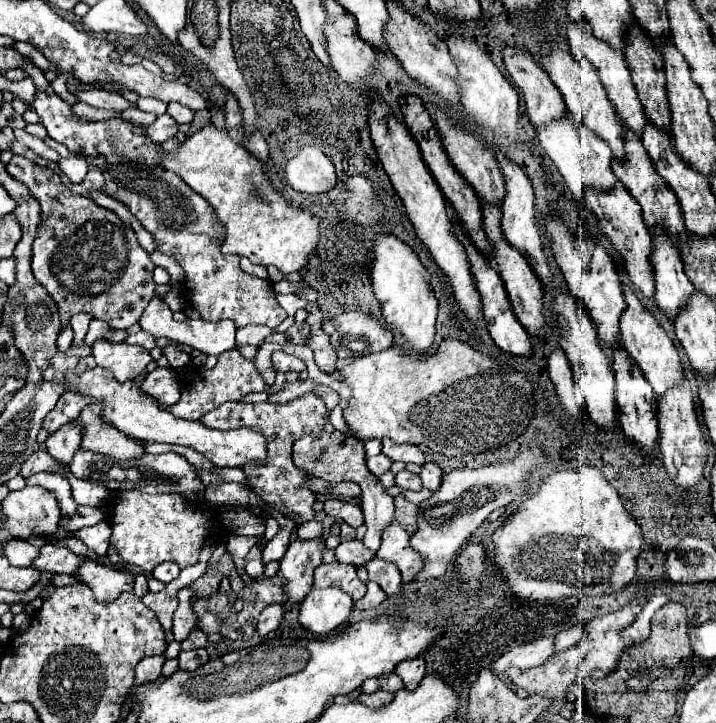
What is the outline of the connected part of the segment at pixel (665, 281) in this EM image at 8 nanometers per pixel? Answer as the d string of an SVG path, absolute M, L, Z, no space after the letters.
M654 228L652 244L654 252L650 260L656 278L654 302L658 310L662 310L668 316L670 324L674 324L678 312L686 308L686 302L694 292L694 286L684 272L680 252L672 246L672 238L668 236L668 232L662 228Z

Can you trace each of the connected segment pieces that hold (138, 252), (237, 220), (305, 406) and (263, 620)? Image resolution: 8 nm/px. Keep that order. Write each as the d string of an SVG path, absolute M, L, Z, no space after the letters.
M14 156L6 168L40 202L40 224L32 244L32 272L56 302L62 330L80 312L104 320L112 330L136 324L146 302L154 296L156 282L152 280L154 262L138 244L134 230L90 198L72 194L60 176L46 166Z
M206 126L196 134L178 142L176 154L166 154L162 168L178 174L196 194L200 194L214 210L216 220L224 228L220 250L250 258L252 264L274 264L282 274L300 270L308 262L308 254L318 244L318 218L310 212L292 208L264 176L266 168L242 144L234 142L226 130Z
M304 394L302 398L288 402L288 404L270 404L270 402L262 402L262 404L246 404L246 402L226 402L222 406L218 406L212 412L206 412L200 422L208 428L218 428L218 430L232 430L232 428L256 428L262 432L262 436L266 438L266 462L250 462L250 466L242 466L240 470L246 474L248 480L248 488L262 498L262 502L288 516L288 512L294 516L296 526L300 526L302 522L314 520L314 500L316 494L310 490L310 486L306 484L306 474L302 470L298 470L292 462L292 444L294 440L306 436L306 434L314 434L318 436L324 428L324 416L326 416L326 406L324 402L314 396L314 394Z
M272 604L272 606L266 606L258 618L258 624L256 624L256 632L260 638L266 638L272 630L278 628L280 620L282 620L282 614L286 612L284 606L280 604Z

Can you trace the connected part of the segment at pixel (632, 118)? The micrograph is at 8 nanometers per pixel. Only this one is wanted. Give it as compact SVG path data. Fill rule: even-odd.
M586 20L572 22L568 26L568 38L570 38L572 48L574 50L582 50L584 56L596 66L596 70L600 74L600 82L602 82L602 86L604 86L610 102L614 104L620 122L640 138L642 130L646 126L646 114L642 110L642 104L638 102L638 94L634 94L634 82L630 82L630 70L626 70L626 58L622 58L622 52L616 52L606 42L594 38L592 30L590 30L590 24Z

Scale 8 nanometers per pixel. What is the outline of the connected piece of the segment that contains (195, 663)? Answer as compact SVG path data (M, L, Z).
M194 648L194 650L180 650L178 654L180 660L180 668L182 670L196 670L198 666L202 666L204 662L208 662L208 652L204 648Z

